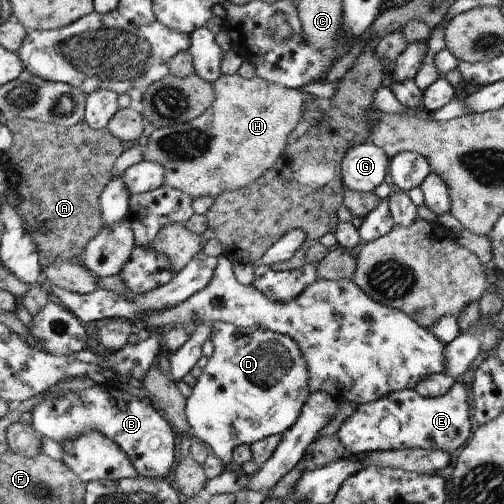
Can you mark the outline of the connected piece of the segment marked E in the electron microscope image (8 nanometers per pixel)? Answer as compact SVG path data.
M468 377L456 379L446 394L437 397L423 397L414 389L404 389L393 392L377 401L362 403L354 414L348 417L336 433L343 442L348 453L356 456L370 451L422 449L427 451L448 451L452 455L466 444L471 437L474 424L470 413L470 397L464 385Z

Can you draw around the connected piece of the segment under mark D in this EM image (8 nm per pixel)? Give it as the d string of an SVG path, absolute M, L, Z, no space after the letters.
M224 321L214 322L213 330L214 351L187 398L185 413L193 436L205 442L210 454L226 464L238 445L281 435L296 424L310 393L309 366L299 344L290 335L262 327L239 327Z

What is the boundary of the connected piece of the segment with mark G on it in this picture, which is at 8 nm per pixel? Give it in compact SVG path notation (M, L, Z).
M368 140L348 150L342 178L350 190L372 192L382 181L388 180L389 161L384 149Z

